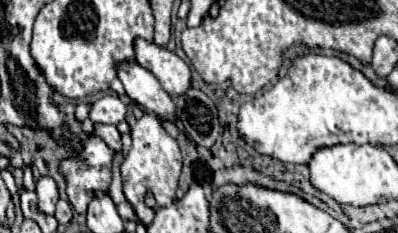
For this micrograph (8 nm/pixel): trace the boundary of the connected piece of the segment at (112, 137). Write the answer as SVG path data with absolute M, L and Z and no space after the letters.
M95 123L95 125L93 125L93 135L101 137L111 149L121 151L121 133L117 131L115 125L101 125L101 123Z

